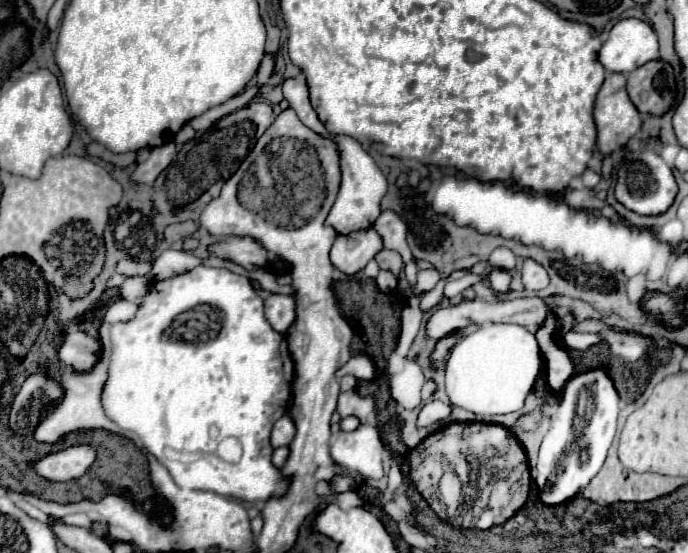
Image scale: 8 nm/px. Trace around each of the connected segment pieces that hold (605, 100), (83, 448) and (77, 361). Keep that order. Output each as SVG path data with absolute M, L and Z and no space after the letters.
M609 73L595 101L597 141L603 155L611 155L615 149L625 147L641 131L641 117L635 111L627 91L625 75Z
M76 445L43 457L35 463L41 477L49 481L69 481L85 475L95 459L95 451L89 445Z
M71 325L65 331L65 341L59 349L59 359L73 367L75 371L91 371L99 361L99 331L81 331L77 325Z

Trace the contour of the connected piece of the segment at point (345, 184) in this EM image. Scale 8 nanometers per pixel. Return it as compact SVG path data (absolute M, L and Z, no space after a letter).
M333 135L333 139L339 145L339 153L341 153L341 173L343 173L343 181L341 181L341 189L339 195L335 199L333 209L327 215L327 225L335 229L337 235L349 235L353 231L361 231L371 227L377 217L381 215L381 199L387 193L387 179L383 175L383 171L377 167L377 163L371 159L371 155L361 147L359 141L351 139L351 137L337 137Z

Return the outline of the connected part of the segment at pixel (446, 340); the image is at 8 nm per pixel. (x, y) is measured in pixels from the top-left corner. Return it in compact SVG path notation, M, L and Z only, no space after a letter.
M455 331L455 333L449 333L449 335L445 335L445 337L441 337L437 343L435 343L435 347L433 347L433 351L431 351L431 369L439 369L439 367L443 367L443 363L445 363L445 357L449 355L449 351L455 347L455 343L461 339L461 331Z

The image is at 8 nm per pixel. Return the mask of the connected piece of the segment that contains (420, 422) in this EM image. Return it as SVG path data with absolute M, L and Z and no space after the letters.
M427 401L421 411L419 411L419 417L417 417L417 427L429 427L437 421L443 421L451 415L453 407L449 403L443 403L443 401Z

